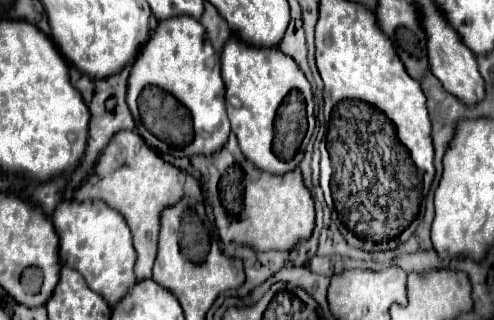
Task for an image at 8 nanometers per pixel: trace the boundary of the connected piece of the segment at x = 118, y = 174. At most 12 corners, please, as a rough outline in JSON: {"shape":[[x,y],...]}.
{"shape":[[120,131],[76,193],[122,213],[152,279],[160,215],[186,173]]}

